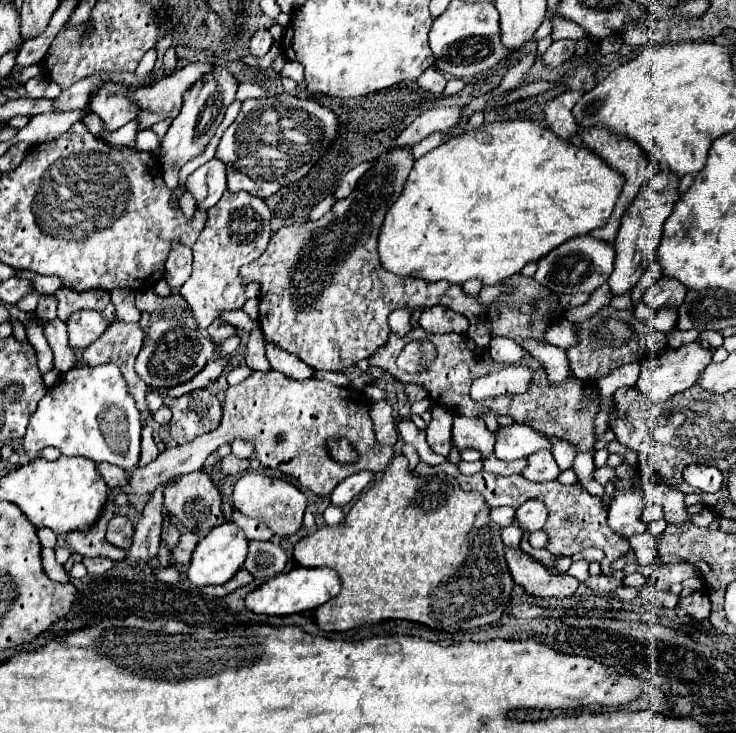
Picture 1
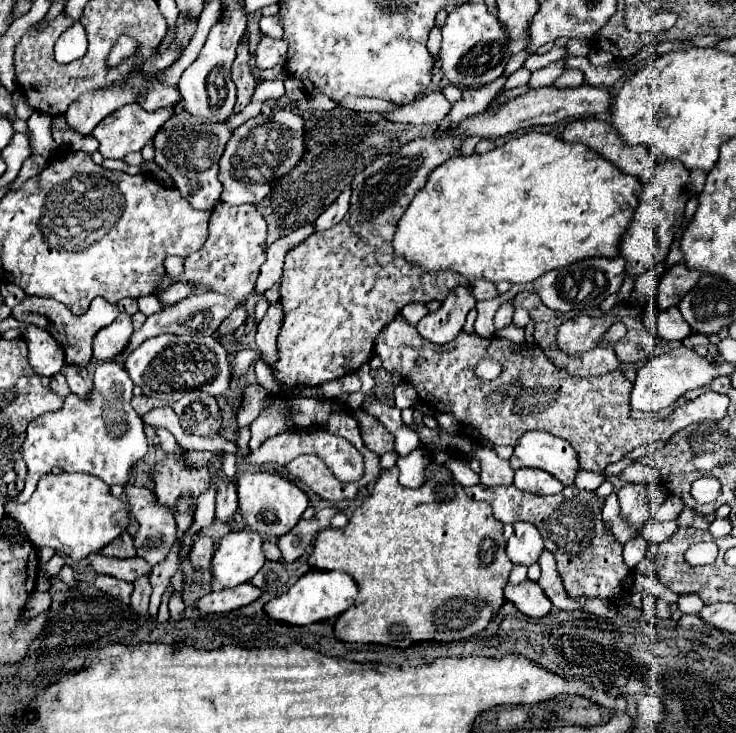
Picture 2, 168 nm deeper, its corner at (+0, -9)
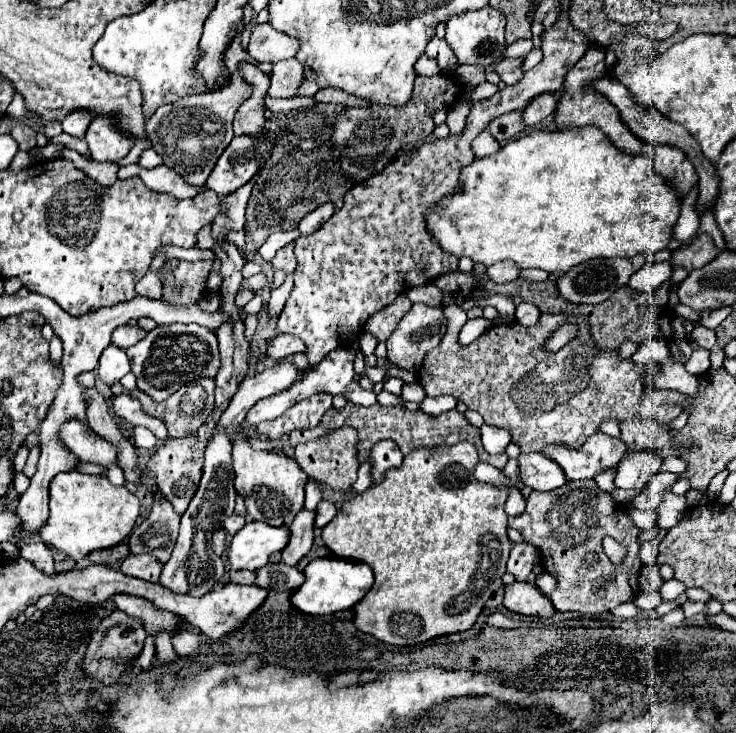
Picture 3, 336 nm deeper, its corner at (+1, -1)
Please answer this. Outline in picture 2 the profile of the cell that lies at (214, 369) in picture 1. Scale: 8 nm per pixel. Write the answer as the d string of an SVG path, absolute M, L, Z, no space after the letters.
M242 349L237 352L231 361L232 377L242 377L250 365L259 359L256 351L252 349Z

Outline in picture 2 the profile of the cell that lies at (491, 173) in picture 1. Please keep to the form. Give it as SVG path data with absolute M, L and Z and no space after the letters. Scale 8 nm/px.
M529 132L523 134L519 138L513 138L485 154L471 154L471 156L457 156L457 158L449 158L447 162L443 162L441 166L437 166L429 178L427 184L415 194L415 198L411 200L409 208L405 210L405 214L401 216L399 224L397 224L397 232L393 238L393 250L395 256L405 258L411 266L421 268L423 272L437 272L437 270L453 270L457 274L461 274L467 280L489 280L489 282L499 282L499 280L507 280L511 284L523 284L523 282L531 282L535 278L539 278L543 272L547 270L555 270L561 266L567 266L575 260L583 260L583 258L591 258L591 256L607 256L613 258L619 252L619 236L625 232L639 200L635 190L639 188L637 178L623 174L619 168L611 166L603 156L595 154L593 150L587 150L587 146L583 144L567 144L561 142L549 134L541 134L541 132Z

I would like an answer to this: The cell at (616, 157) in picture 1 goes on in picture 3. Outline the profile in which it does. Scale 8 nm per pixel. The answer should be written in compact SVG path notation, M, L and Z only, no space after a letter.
M592 46L590 52L586 52L586 56L564 78L562 94L560 94L560 100L556 104L556 112L554 112L556 126L560 130L570 130L570 128L578 128L578 126L598 126L618 148L622 148L622 150L626 150L630 154L642 152L644 142L638 140L638 136L634 136L626 128L626 124L620 120L620 112L616 110L616 106L610 104L602 94L592 90L592 82L598 80L600 76L606 76L604 50L600 46Z

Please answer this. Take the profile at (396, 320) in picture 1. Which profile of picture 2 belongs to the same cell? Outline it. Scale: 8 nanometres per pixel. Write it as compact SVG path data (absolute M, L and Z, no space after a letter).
M407 304L401 308L399 316L409 324L409 326L417 326L417 322L427 314L427 308L423 304Z

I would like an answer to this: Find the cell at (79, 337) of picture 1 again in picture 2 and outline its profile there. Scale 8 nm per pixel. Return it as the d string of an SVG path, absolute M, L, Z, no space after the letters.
M121 312L115 320L115 324L109 324L107 328L101 328L93 338L93 356L97 360L113 360L115 354L123 352L127 346L127 340L131 338L133 326L131 316Z

